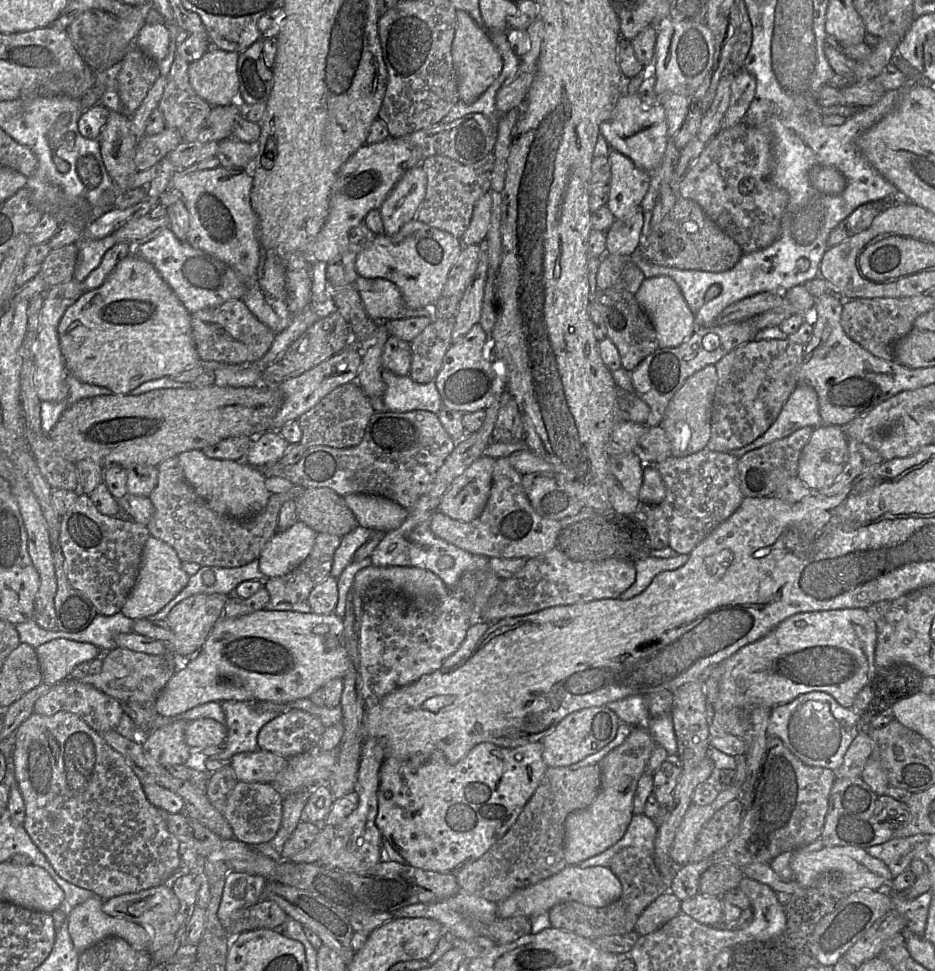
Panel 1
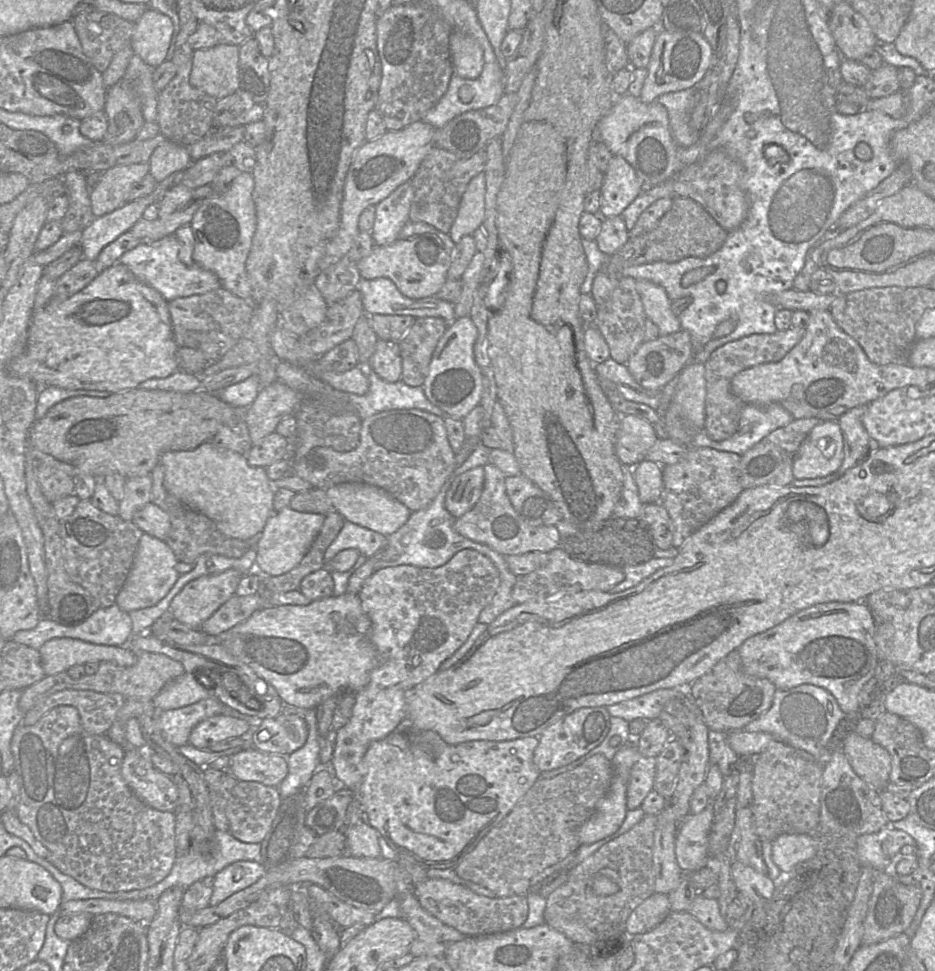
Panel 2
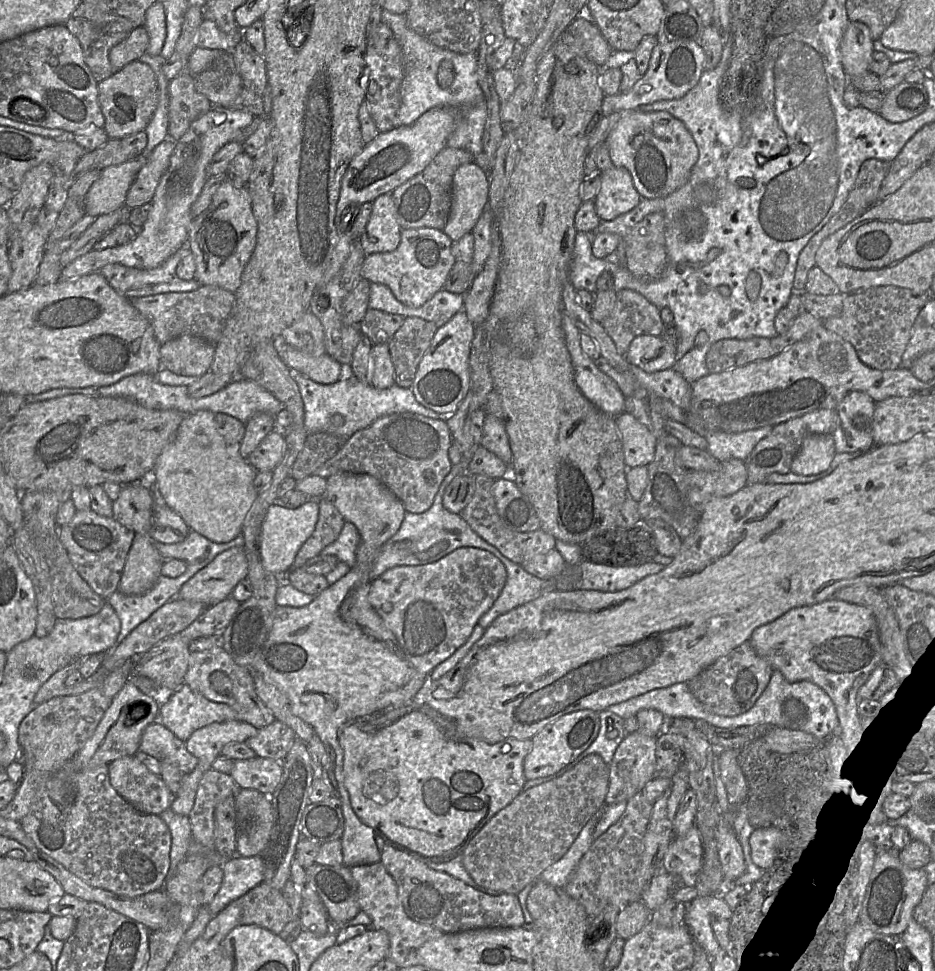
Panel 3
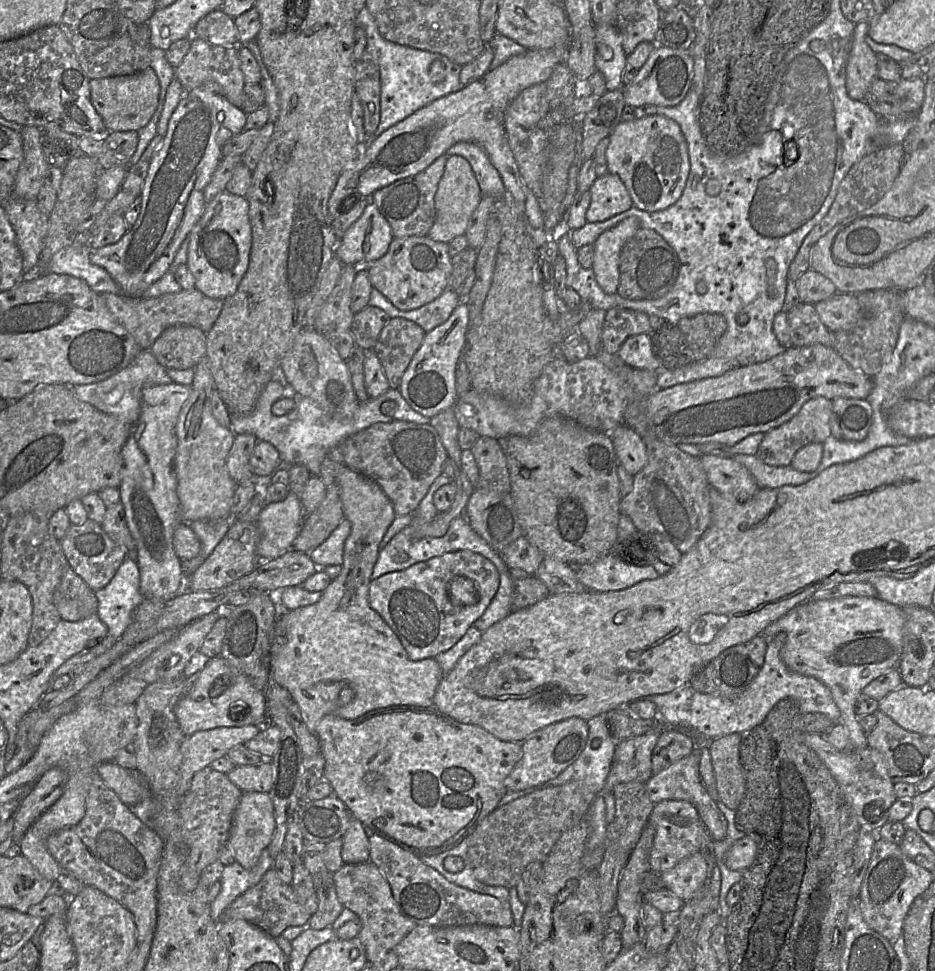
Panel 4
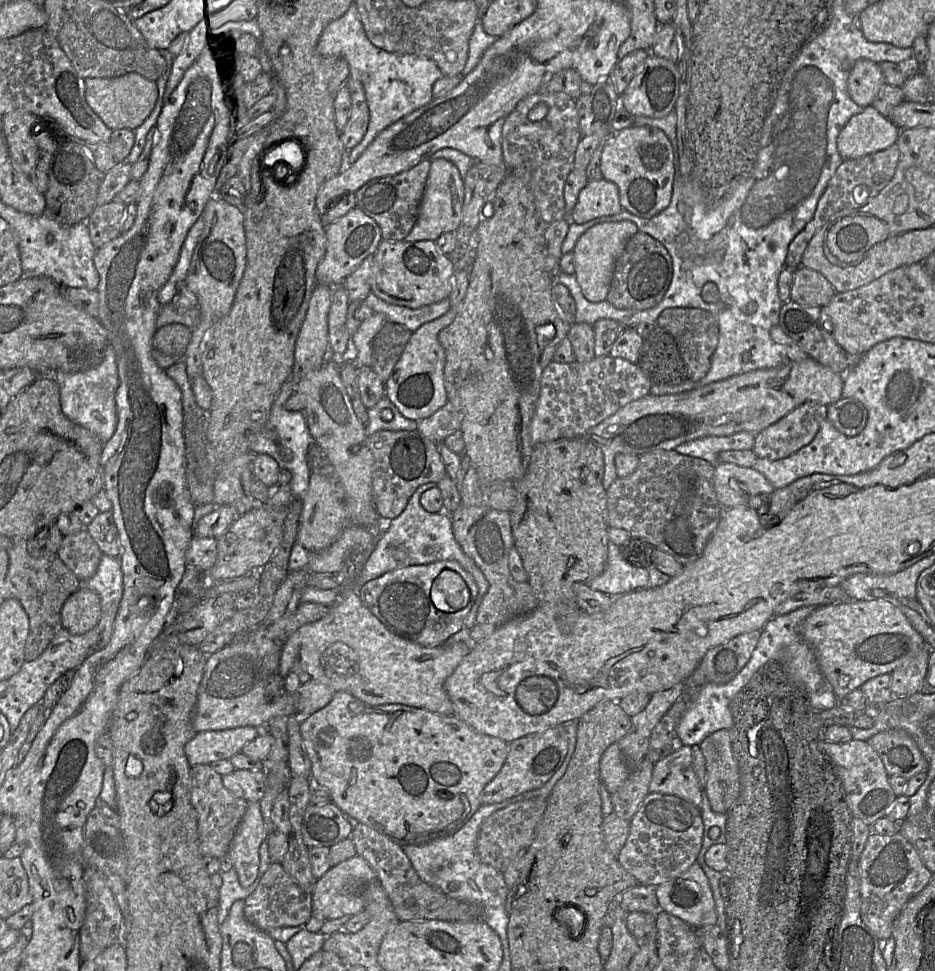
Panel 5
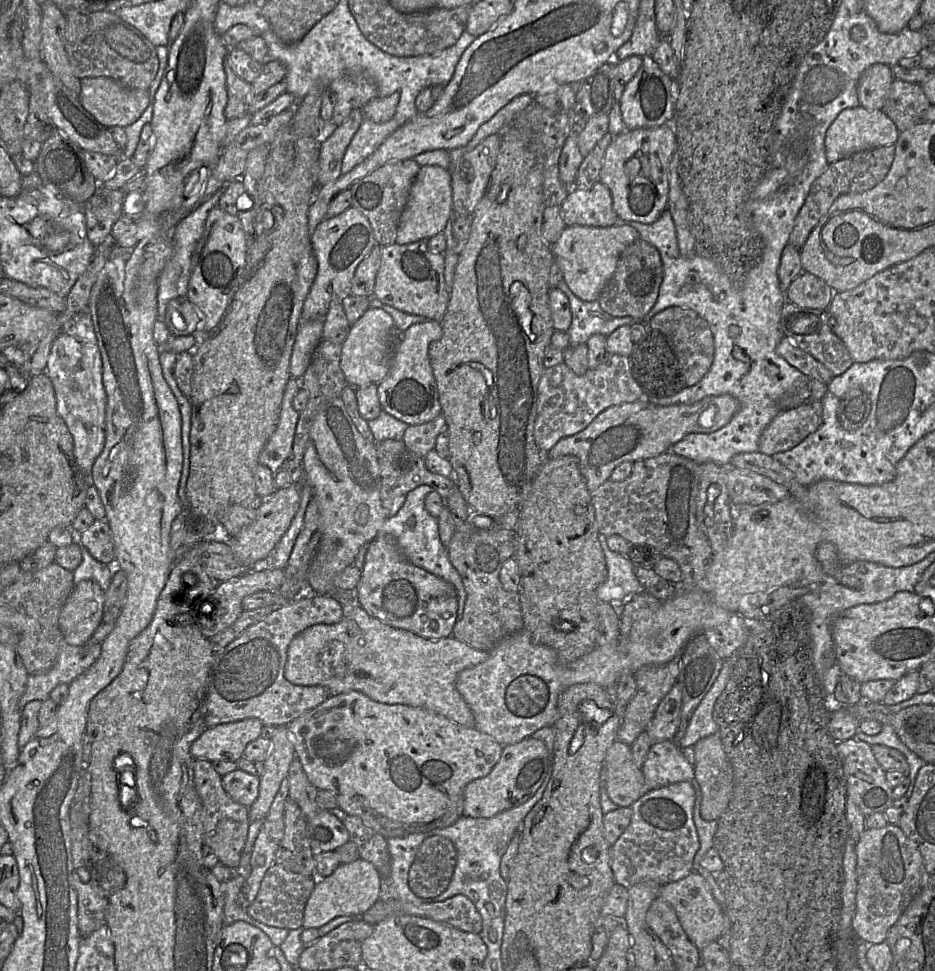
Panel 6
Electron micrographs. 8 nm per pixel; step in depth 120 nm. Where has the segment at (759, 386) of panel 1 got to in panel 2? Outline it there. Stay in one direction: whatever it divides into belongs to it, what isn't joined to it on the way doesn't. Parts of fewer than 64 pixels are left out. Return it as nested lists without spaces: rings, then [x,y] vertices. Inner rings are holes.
[[[791,326],[773,334],[753,334],[730,341],[710,354],[704,364],[707,390],[705,430],[711,439],[723,441],[734,435],[739,427],[741,409],[747,405],[732,392],[732,378],[750,367],[780,361],[801,341],[805,333],[806,329]]]

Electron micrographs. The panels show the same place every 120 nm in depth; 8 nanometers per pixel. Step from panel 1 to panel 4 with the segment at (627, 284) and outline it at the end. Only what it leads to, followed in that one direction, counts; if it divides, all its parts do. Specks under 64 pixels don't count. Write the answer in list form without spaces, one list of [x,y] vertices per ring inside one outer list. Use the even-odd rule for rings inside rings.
[[[614,307],[606,311],[601,333],[601,349],[608,354],[617,354],[629,336],[652,332],[649,315],[646,313]]]

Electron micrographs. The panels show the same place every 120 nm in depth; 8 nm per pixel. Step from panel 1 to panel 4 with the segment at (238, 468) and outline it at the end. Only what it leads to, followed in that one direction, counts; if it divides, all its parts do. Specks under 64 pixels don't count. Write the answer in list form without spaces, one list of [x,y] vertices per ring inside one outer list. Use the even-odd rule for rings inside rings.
[[[206,355],[196,365],[194,372],[189,397],[176,424],[177,449],[173,462],[181,515],[183,521],[188,524],[196,520],[231,519],[231,500],[238,487],[226,467],[236,434],[219,424],[212,414],[210,396],[216,387],[206,362]]]

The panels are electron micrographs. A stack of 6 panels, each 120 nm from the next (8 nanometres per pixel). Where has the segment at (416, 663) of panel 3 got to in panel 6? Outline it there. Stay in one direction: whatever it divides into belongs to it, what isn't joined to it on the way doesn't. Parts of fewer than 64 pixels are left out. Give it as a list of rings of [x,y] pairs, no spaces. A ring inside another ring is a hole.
[[[378,534],[367,544],[362,576],[357,586],[358,604],[383,623],[426,639],[452,637],[458,619],[458,600],[452,584],[412,564],[389,534]]]

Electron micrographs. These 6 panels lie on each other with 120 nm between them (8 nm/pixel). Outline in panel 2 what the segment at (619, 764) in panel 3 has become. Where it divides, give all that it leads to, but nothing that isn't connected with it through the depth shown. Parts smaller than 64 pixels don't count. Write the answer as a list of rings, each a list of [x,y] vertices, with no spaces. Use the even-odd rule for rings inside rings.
[[[641,756],[633,765],[627,786],[628,810],[640,808],[644,798],[653,790],[655,770],[655,757]]]

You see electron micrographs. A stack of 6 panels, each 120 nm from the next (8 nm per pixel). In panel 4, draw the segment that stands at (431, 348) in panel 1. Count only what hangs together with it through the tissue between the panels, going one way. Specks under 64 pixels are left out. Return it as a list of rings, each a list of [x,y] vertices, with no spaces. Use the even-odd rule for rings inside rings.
[[[391,318],[373,347],[390,388],[397,388],[411,359],[421,346],[426,332],[415,322]]]

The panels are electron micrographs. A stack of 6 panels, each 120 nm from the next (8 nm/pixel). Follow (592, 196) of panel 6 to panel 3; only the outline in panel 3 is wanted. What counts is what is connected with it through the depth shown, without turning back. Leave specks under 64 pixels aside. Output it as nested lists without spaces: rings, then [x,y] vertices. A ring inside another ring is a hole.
[[[613,165],[602,172],[601,185],[594,200],[595,210],[601,221],[613,220],[632,210],[641,198],[630,172]]]

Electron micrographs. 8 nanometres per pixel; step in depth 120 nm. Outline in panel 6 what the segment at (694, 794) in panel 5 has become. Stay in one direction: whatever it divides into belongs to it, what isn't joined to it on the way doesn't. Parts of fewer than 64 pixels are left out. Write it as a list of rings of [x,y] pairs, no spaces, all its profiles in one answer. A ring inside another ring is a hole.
[[[673,741],[651,745],[641,768],[651,790],[678,782],[693,782],[694,767]]]

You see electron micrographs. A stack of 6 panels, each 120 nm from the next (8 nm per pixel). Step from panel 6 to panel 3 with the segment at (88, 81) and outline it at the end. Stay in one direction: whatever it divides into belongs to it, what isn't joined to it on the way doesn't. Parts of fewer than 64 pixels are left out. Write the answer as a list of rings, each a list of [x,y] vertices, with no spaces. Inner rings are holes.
[[[138,60],[128,63],[98,83],[98,101],[105,117],[104,129],[109,139],[124,138],[144,131],[159,101],[159,89],[153,70]]]

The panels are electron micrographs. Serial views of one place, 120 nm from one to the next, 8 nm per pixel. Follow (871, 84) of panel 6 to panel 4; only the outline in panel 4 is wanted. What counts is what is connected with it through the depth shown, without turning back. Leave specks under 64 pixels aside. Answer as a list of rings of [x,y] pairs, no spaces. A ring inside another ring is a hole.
[[[859,22],[855,25],[853,42],[846,66],[846,90],[848,96],[863,101],[871,83],[878,77],[877,54],[866,42],[869,24]]]

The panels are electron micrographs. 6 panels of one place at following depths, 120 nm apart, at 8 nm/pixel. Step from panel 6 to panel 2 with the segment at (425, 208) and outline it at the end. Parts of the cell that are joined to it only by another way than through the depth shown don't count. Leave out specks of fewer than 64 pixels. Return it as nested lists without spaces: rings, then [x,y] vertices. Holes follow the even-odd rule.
[[[484,172],[479,173],[468,183],[457,216],[449,231],[456,244],[463,236],[472,235],[483,225],[485,219],[486,179]]]

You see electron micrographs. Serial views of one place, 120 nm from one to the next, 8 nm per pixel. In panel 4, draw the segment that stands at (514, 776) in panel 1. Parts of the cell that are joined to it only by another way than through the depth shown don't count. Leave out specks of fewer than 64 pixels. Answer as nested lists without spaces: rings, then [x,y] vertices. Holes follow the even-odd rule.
[[[434,705],[432,707],[390,706],[372,710],[355,719],[343,719],[331,713],[318,722],[314,733],[319,740],[320,753],[325,760],[323,779],[331,785],[333,794],[345,804],[351,817],[361,821],[364,827],[372,829],[375,833],[417,855],[439,854],[453,848],[466,835],[472,833],[487,815],[499,807],[499,801],[507,793],[504,781],[523,755],[521,742],[500,740],[480,726],[452,719],[436,709]]]

